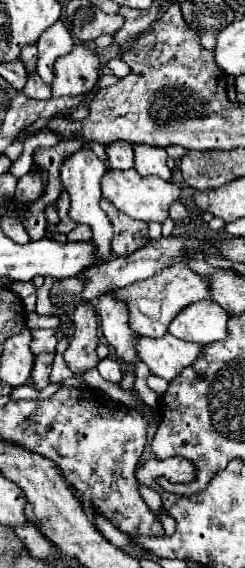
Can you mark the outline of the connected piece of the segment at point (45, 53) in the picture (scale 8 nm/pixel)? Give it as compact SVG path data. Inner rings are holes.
M57 20L53 26L49 26L37 40L39 48L39 60L37 60L37 74L51 84L53 82L53 64L57 56L63 56L65 52L71 52L73 38L69 30L63 26L61 20Z

